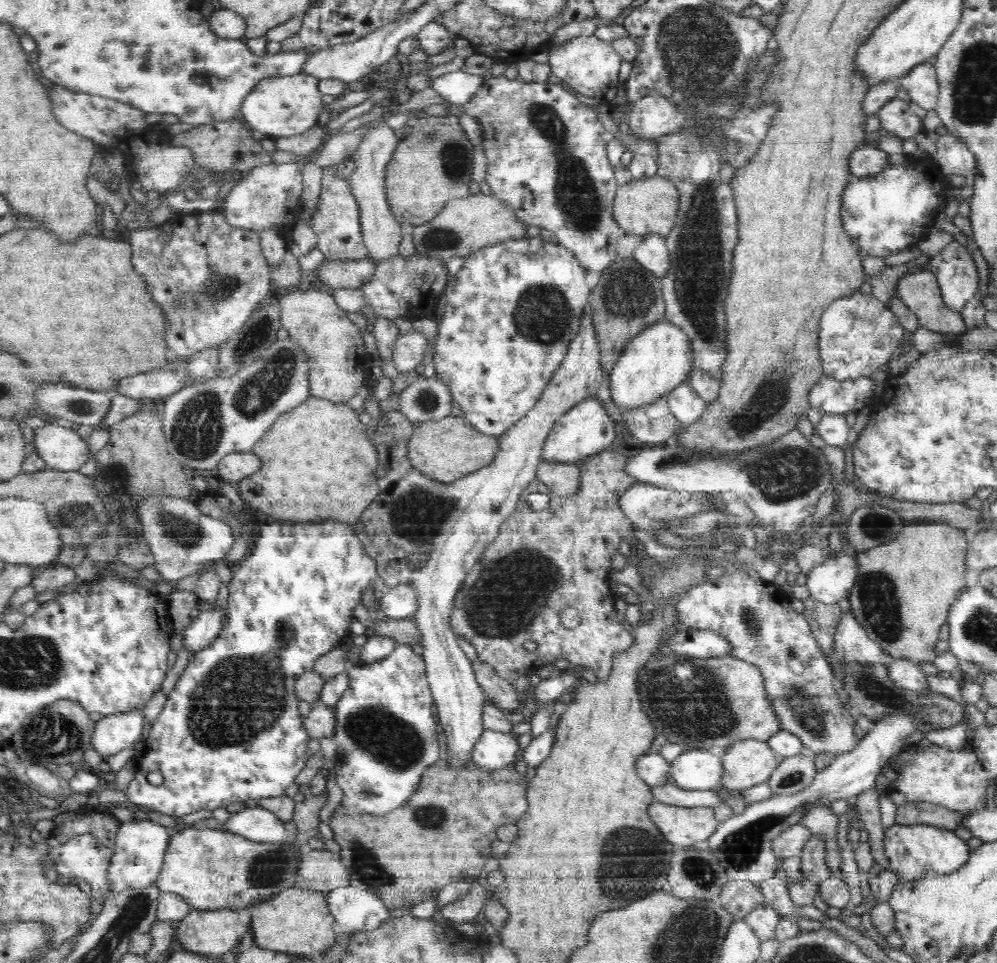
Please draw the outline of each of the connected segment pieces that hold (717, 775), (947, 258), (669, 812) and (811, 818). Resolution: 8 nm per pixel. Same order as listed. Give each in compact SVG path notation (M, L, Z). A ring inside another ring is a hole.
M688 749L671 762L674 782L686 790L720 789L723 759L713 749Z
M952 241L935 256L931 256L926 268L936 275L942 299L952 311L962 310L978 292L980 276L976 262L968 249L958 241Z
M658 800L650 804L648 815L676 849L710 838L720 823L710 808L670 806Z
M814 805L814 808L810 808L810 812L807 812L798 824L810 829L811 835L824 839L824 849L826 849L825 866L830 869L832 877L838 877L838 879L844 881L840 872L841 848L836 843L838 816L832 813L830 805Z

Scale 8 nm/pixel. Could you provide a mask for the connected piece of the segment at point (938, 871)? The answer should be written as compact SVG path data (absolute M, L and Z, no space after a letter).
M893 824L884 830L884 853L890 862L890 869L898 875L898 882L921 879L922 876L943 875L954 872L966 864L970 849L966 840L958 837L954 831L928 824Z

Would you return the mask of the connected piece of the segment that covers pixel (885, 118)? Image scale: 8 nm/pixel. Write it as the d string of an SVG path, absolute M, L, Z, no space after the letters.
M892 97L889 101L877 113L881 128L903 140L913 138L923 131L922 119L910 110L908 102L898 97Z

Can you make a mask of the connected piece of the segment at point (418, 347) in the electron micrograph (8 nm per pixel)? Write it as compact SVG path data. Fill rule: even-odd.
M413 330L401 334L393 346L392 358L394 366L401 372L410 372L424 360L428 350L428 339Z

